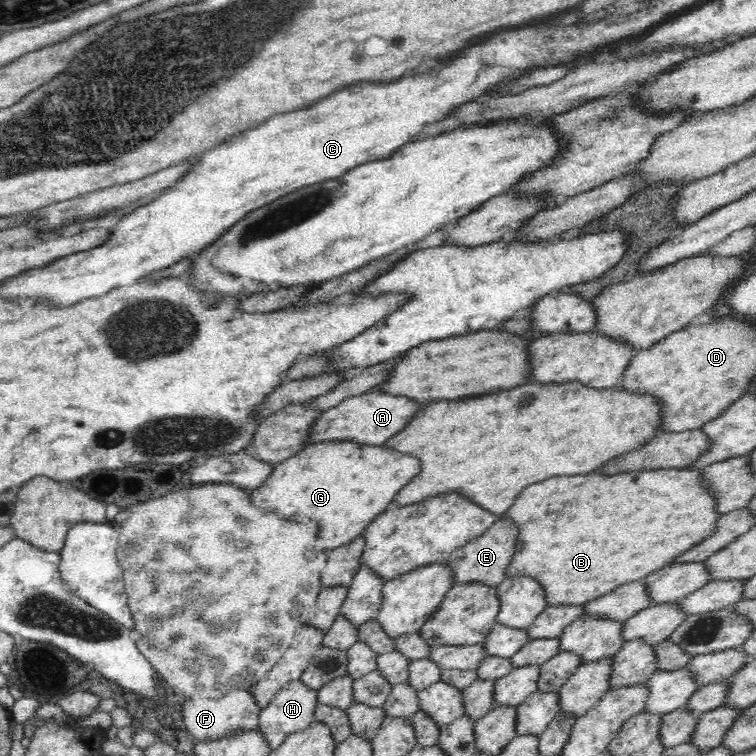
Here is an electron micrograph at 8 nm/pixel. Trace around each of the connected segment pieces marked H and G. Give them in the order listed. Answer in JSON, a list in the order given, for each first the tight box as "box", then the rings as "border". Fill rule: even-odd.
[{"box":[257,679,318,749],"border":[[[300,679],[286,683],[277,692],[271,703],[260,711],[257,726],[258,731],[262,731],[262,735],[266,737],[271,749],[278,748],[278,745],[284,742],[286,736],[304,730],[315,721],[314,714],[318,704],[317,700],[317,691],[308,687]]]},{"box":[251,440,420,551],"border":[[[344,440],[344,441],[324,441],[319,443],[312,443],[308,445],[306,448],[303,448],[300,452],[296,453],[294,456],[287,458],[286,460],[280,461],[274,467],[272,474],[268,476],[268,478],[264,481],[262,486],[257,489],[253,489],[253,493],[251,494],[251,502],[254,503],[254,506],[259,508],[274,508],[274,510],[278,510],[278,512],[282,512],[286,518],[294,518],[294,516],[298,516],[298,518],[294,518],[294,520],[298,520],[298,522],[304,522],[304,520],[316,520],[320,526],[322,526],[322,530],[320,530],[320,540],[318,540],[318,546],[322,546],[323,549],[330,551],[331,549],[338,548],[344,544],[348,544],[348,542],[354,540],[356,536],[362,535],[364,532],[364,528],[376,518],[376,516],[380,516],[384,511],[386,511],[386,506],[394,500],[394,496],[420,472],[420,460],[416,458],[416,456],[410,456],[410,454],[402,454],[402,452],[396,452],[396,450],[388,450],[388,448],[382,448],[382,446],[378,445],[368,445],[368,444],[358,444],[356,441]]]}]

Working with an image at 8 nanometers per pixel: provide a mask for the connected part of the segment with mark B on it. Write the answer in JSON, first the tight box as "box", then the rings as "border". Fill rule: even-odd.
{"box":[502,467,721,605],"border":[[[686,467],[681,469],[646,469],[646,472],[626,472],[626,474],[618,474],[618,476],[602,476],[602,474],[592,472],[592,474],[586,474],[586,476],[558,476],[558,478],[544,480],[540,484],[534,484],[530,488],[526,488],[526,492],[522,492],[522,496],[518,496],[514,506],[502,516],[512,519],[520,528],[518,530],[520,540],[518,540],[516,548],[526,548],[526,550],[514,552],[514,556],[512,556],[512,560],[510,560],[508,568],[506,568],[506,577],[528,575],[537,580],[546,593],[547,605],[584,605],[588,600],[604,596],[606,592],[612,592],[614,588],[618,588],[622,584],[641,582],[646,576],[669,565],[676,556],[680,556],[682,552],[694,548],[698,542],[702,542],[706,536],[710,536],[716,530],[716,522],[718,522],[718,518],[721,515],[714,506],[716,506],[716,497],[712,497],[712,493],[702,483],[701,469],[686,469]]]}

